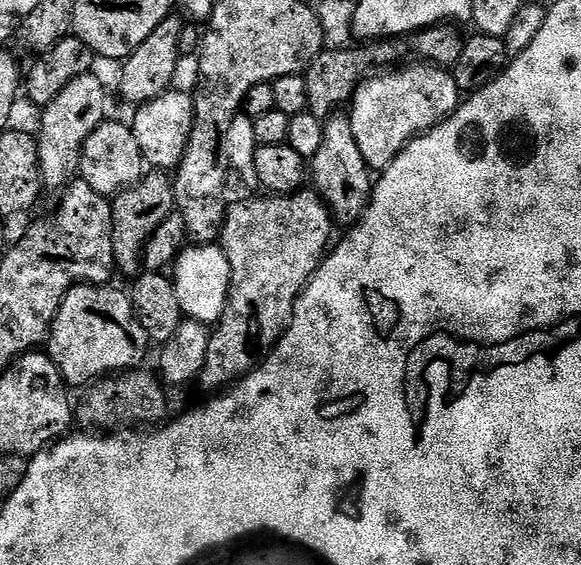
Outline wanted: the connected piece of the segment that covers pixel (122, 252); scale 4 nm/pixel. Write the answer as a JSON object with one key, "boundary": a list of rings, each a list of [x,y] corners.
{"boundary":[[[148,173],[128,191],[111,200],[112,236],[114,237],[114,257],[119,274],[135,277],[141,274],[144,247],[150,237],[176,211],[176,198],[172,192],[172,179],[164,173]]]}

